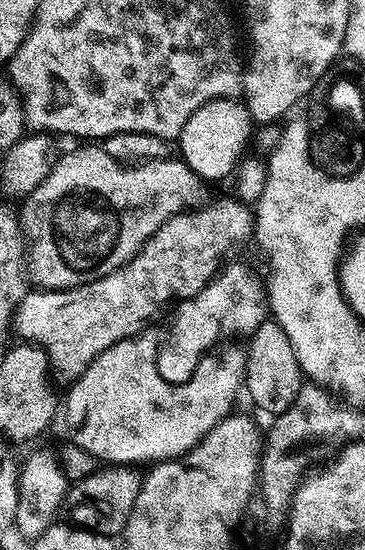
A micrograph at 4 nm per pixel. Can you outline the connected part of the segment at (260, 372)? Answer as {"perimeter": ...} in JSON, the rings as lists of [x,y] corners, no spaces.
{"perimeter":[[[265,321],[258,325],[258,329],[247,343],[242,380],[246,395],[248,391],[249,397],[262,410],[269,411],[269,416],[278,416],[294,405],[302,386],[302,372],[298,365],[298,357],[294,353],[294,345],[290,345],[290,337],[284,332],[282,325],[274,321]]]}

